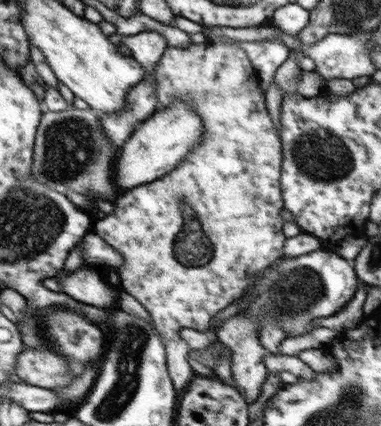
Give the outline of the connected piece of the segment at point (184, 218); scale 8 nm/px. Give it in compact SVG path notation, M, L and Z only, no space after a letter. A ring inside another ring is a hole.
M208 40L205 43L192 43L189 47L183 48L168 46L154 68L154 84L156 84L156 110L159 111L176 100L186 102L201 117L201 122L204 126L202 137L198 145L194 149L191 149L181 164L177 165L171 172L164 174L161 178L155 179L153 182L122 190L120 196L113 201L114 209L104 218L97 219L93 232L123 257L125 264L121 266L121 270L117 271L120 274L120 288L129 293L129 295L145 307L145 310L154 322L157 332L165 340L167 372L175 388L176 399L179 402L182 399L183 390L185 390L187 382L195 375L187 360L188 353L191 349L186 342L181 342L179 330L183 327L200 331L207 330L211 318L233 302L243 298L249 292L251 286L254 285L254 282L257 281L259 274L269 270L271 264L275 264L275 260L284 257L283 248L285 247L286 237L283 233L284 220L281 217L284 202L282 199L282 189L280 188L282 142L280 141L280 136L278 135L278 130L275 128L273 119L269 114L269 109L265 102L266 96L260 87L259 76L253 68L247 53L236 41L218 42ZM185 198L187 198L189 206L183 204L183 208L181 208L181 200L185 200Z

